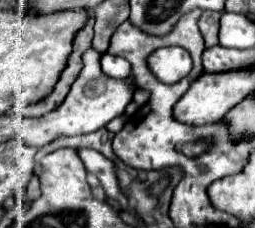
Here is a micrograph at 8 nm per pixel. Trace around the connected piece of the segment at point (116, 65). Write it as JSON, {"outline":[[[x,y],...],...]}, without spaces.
{"outline":[[[103,53],[101,57],[101,69],[107,77],[113,77],[113,79],[133,79],[133,71],[127,63],[127,59],[121,59],[121,57],[115,57],[115,55],[109,55],[109,53]]]}

